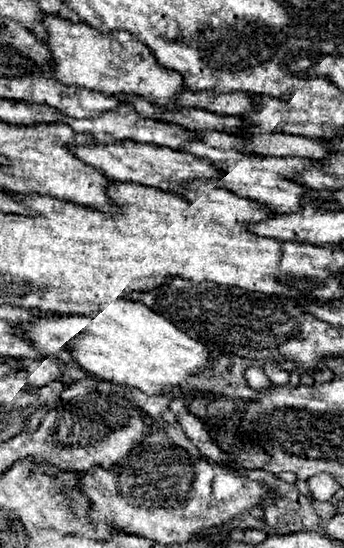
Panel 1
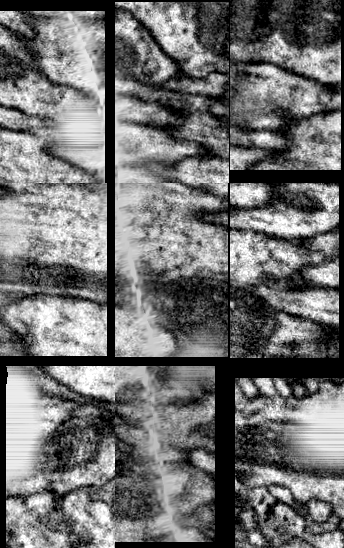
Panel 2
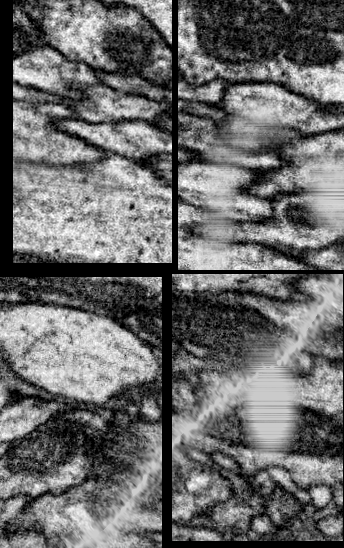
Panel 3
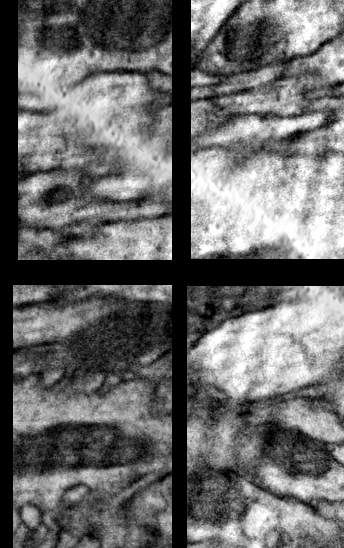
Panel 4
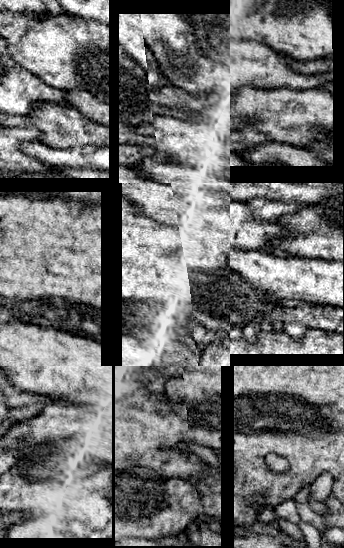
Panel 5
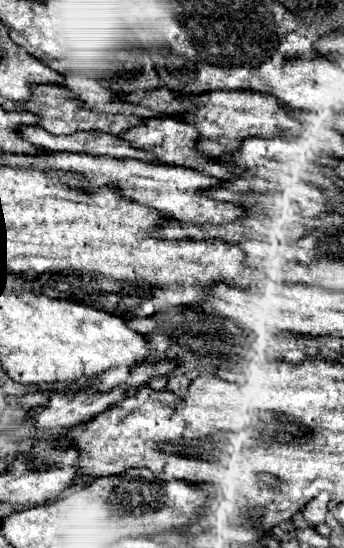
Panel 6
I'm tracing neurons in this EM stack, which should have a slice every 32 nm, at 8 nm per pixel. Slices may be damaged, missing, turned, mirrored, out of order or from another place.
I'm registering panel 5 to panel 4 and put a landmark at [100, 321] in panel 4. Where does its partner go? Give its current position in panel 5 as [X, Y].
[248, 277]

